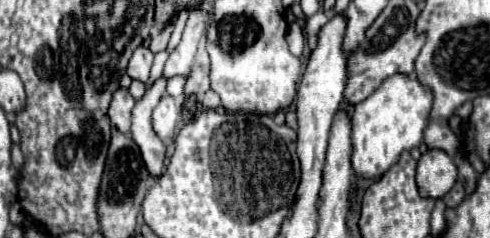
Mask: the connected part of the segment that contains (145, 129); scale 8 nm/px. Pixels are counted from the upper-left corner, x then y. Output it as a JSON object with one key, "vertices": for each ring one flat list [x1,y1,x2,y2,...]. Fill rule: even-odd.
{"vertices":[[161,77,149,91,145,91,143,99,135,103,133,109,133,125,131,125,131,135,133,141,137,143,141,157,147,165,147,171,151,173,153,179,159,179,163,173,163,159,165,159,165,145,163,141,155,135,151,127,151,111,159,103,159,99,165,95,165,85,167,81]]}

